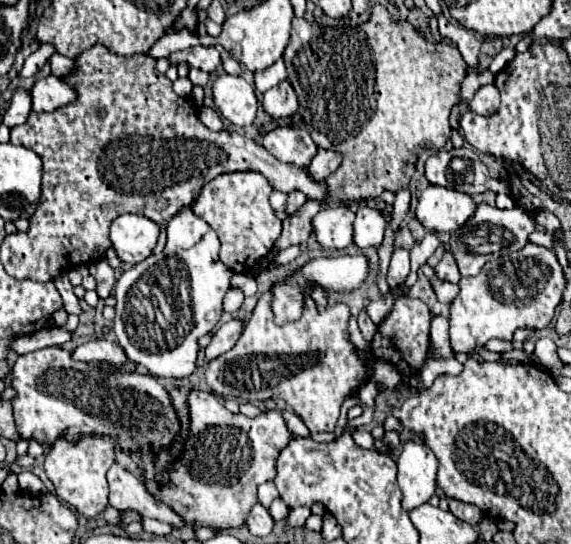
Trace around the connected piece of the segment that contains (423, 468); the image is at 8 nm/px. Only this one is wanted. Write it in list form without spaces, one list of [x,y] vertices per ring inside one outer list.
[[[409,440],[397,456],[397,482],[403,494],[401,504],[405,512],[429,502],[437,488],[435,474],[435,454],[421,440]]]

